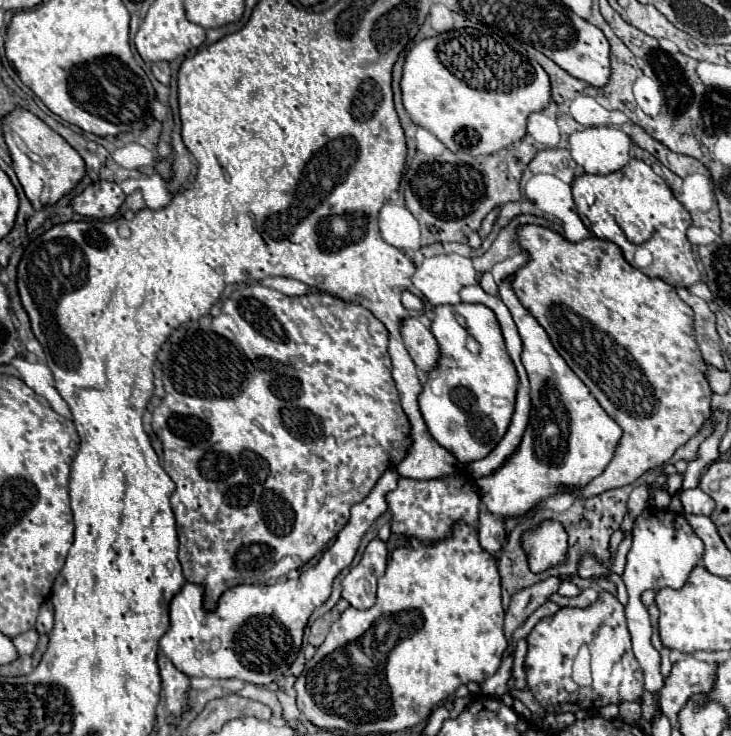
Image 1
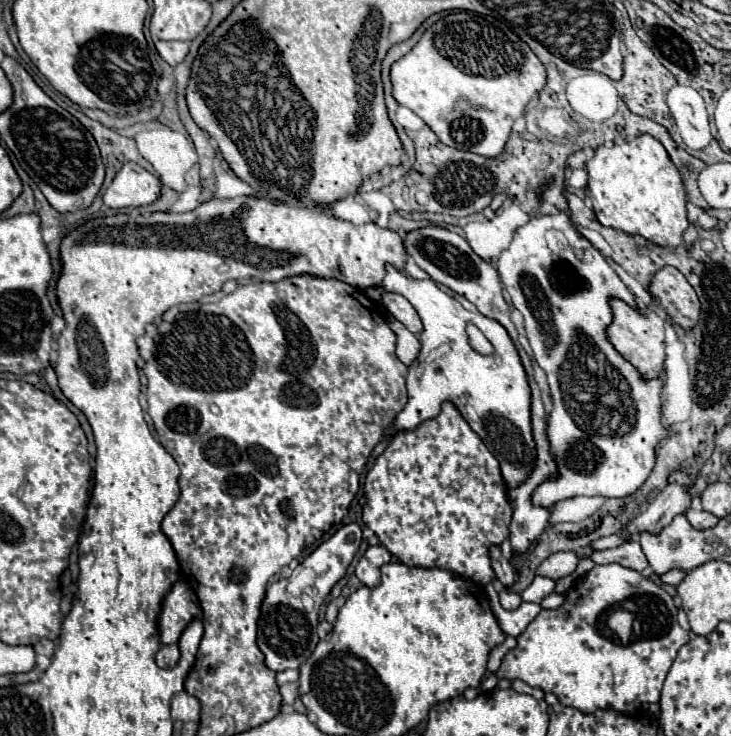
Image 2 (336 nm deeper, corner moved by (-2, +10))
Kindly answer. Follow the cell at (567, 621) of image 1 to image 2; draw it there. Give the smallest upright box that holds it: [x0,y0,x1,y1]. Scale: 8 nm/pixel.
[497,565,689,713]

